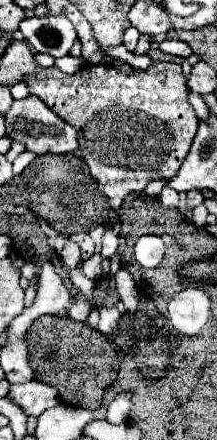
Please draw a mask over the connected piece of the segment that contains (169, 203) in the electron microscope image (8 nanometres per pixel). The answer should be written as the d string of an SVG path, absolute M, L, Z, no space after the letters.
M165 186L163 192L159 194L159 202L161 202L165 208L177 208L177 192Z

